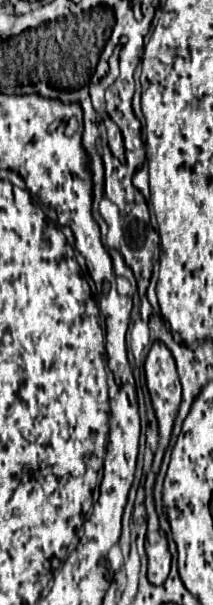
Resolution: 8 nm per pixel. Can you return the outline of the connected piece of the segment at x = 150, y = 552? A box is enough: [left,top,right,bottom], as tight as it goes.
[146,532,170,585]

